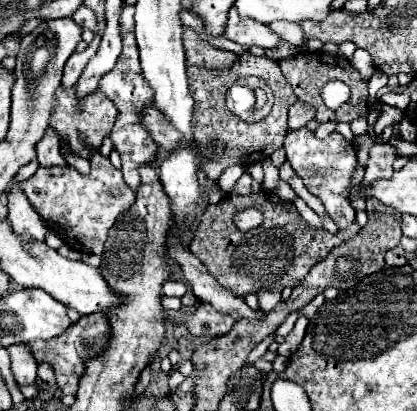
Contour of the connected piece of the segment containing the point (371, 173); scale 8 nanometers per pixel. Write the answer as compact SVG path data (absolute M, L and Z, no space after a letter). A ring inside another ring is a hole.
M375 142L369 150L369 160L367 160L367 170L363 184L371 186L373 182L381 178L391 178L393 176L393 162L399 158L397 150L389 142Z

